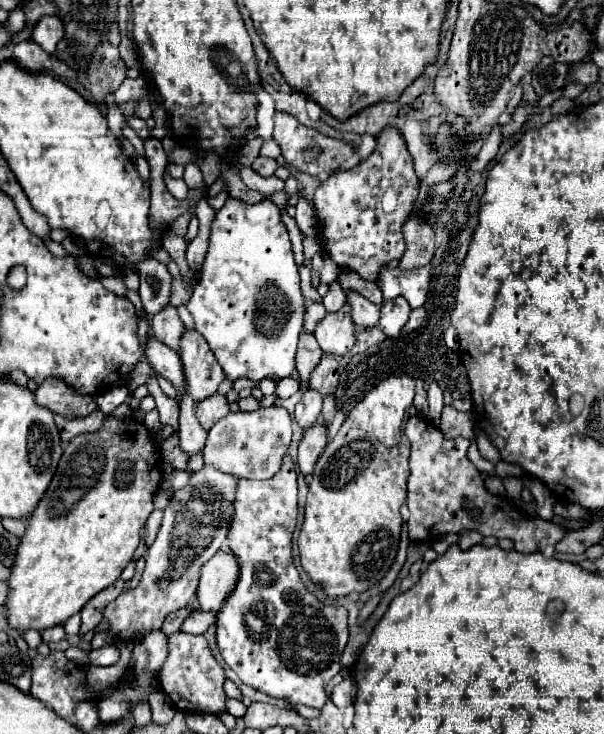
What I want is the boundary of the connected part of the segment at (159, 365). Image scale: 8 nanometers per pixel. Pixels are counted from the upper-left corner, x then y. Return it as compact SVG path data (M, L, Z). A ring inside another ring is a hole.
M150 335L144 353L146 353L148 363L152 365L152 369L158 375L166 377L180 393L186 389L186 375L184 375L184 367L182 367L182 361L180 361L178 351L162 345L160 341L156 341Z

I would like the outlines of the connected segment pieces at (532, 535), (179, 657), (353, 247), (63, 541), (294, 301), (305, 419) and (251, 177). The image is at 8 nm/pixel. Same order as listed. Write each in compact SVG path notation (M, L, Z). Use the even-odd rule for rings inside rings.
M422 415L410 417L404 431L410 441L410 477L408 477L410 541L430 541L442 533L460 533L460 531L472 529L482 535L512 539L516 551L534 553L534 551L544 551L546 545L556 545L566 535L566 529L562 525L554 525L552 521L544 521L544 519L540 519L540 523L538 523L530 515L526 515L526 519L524 519L524 515L518 517L518 509L514 505L504 505L504 501L500 497L488 493L482 485L480 471L468 459L470 439L464 439L464 437L450 439L442 431L438 431L430 419L426 419Z
M172 633L168 637L168 661L160 671L160 683L168 699L176 709L182 711L198 711L198 713L220 713L224 711L226 693L222 683L226 679L224 669L214 659L208 641L202 635L186 635L186 633Z
M390 125L384 127L378 135L376 149L368 159L360 161L354 169L338 171L338 173L330 175L316 189L314 209L318 215L320 227L322 227L324 249L330 253L332 261L340 267L346 267L346 269L360 273L368 281L374 281L380 265L384 265L392 259L400 259L404 255L402 223L412 213L412 207L418 199L418 187L420 187L420 181L414 173L414 161L412 161L408 147L406 147L406 141L402 139L402 135L396 127L390 127Z
M108 415L102 431L80 435L68 443L46 493L28 517L26 533L20 537L16 549L4 607L10 629L26 633L28 629L44 631L60 625L74 613L80 613L88 599L122 575L140 543L140 527L154 511L152 497L162 481L160 463L162 457L158 455L158 449L152 447L152 433L132 419L118 421Z
M228 197L226 205L216 211L212 221L208 251L202 269L198 271L198 283L186 303L186 309L194 317L196 331L206 337L212 353L226 373L226 379L218 388L221 394L227 395L232 381L238 377L248 377L252 381L264 377L284 379L296 371L294 353L304 325L304 307L298 267L294 263L288 229L280 219L280 209L270 199L250 205L246 201Z
M308 389L304 393L304 397L300 399L300 403L296 405L294 415L296 415L296 421L300 423L300 427L308 429L318 419L320 411L322 411L322 393L316 389Z
M250 167L242 169L240 175L242 175L242 181L250 189L254 189L254 191L266 195L266 197L270 197L270 195L274 195L274 193L278 193L278 191L284 189L284 181L280 181L278 177L262 177L254 169L250 169Z

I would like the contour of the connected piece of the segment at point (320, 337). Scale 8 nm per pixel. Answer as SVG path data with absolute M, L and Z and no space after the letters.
M348 305L338 313L326 313L326 317L316 325L314 335L324 353L346 355L354 345L354 323Z

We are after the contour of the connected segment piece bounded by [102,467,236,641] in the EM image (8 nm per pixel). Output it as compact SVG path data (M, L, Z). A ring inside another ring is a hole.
M204 467L196 473L190 475L190 481L184 489L174 493L172 503L164 509L164 519L160 523L156 541L148 547L146 553L146 569L142 573L142 579L136 589L124 589L118 599L110 601L102 609L102 619L108 623L108 631L118 637L118 639L140 639L152 631L158 631L162 627L162 621L166 619L168 613L190 605L194 593L196 593L196 583L198 583L198 571L200 567L212 559L212 555L224 545L226 541L226 529L228 529L228 511L232 503L236 487L236 477L224 475L222 471L216 471L214 467Z

